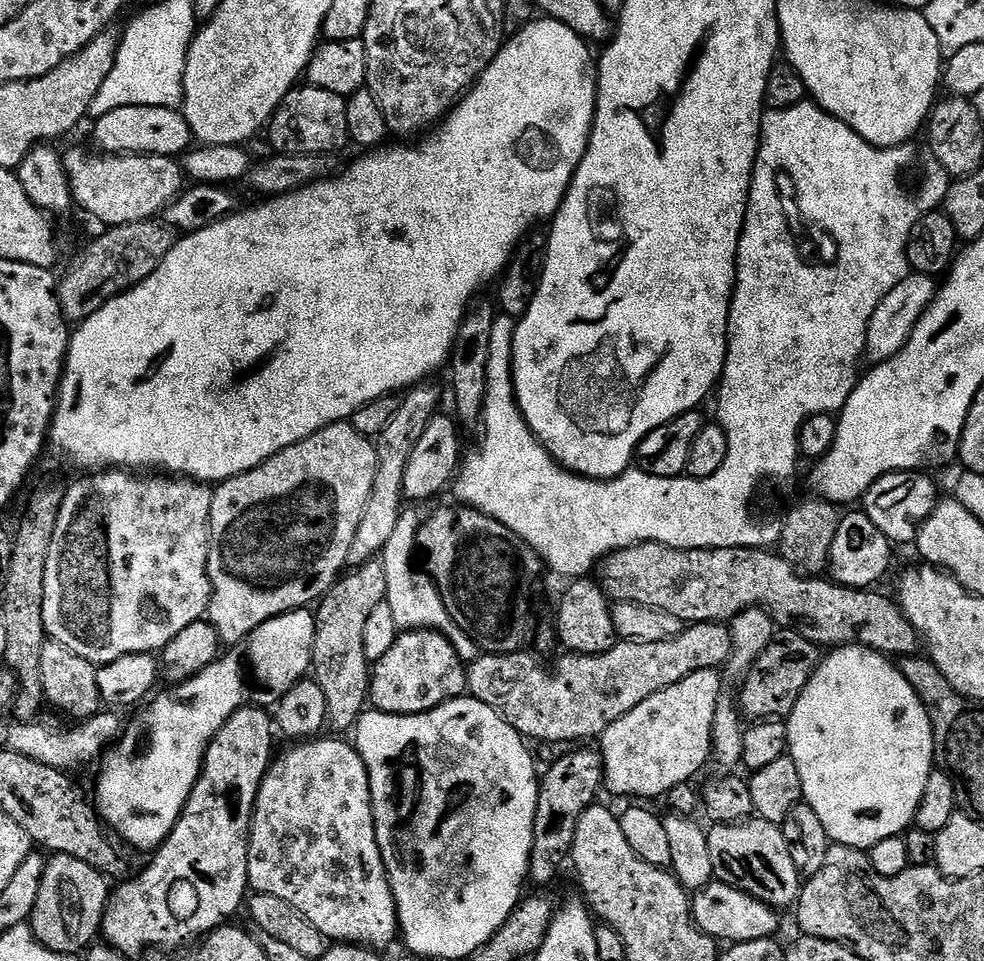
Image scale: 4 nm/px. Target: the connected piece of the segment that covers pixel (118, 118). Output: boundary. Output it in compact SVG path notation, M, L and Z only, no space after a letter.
M122 106L99 117L96 124L95 147L113 156L151 156L163 154L180 158L189 151L194 137L183 111L162 106Z

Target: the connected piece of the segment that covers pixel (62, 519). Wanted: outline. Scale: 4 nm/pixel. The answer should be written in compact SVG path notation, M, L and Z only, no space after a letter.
M96 470L83 476L86 477L70 485L64 492L64 501L50 542L50 554L46 554L46 590L42 598L42 618L47 639L66 646L66 650L74 650L78 658L86 658L97 666L126 658L128 654L159 653L171 640L178 638L178 634L182 634L190 622L201 619L212 601L208 555L212 541L210 510L213 489L207 483L191 478L169 478L164 474L140 475L128 470Z

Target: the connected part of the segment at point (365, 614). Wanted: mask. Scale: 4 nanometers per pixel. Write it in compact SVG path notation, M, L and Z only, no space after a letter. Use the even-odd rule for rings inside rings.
M383 559L368 560L353 567L333 584L315 609L316 633L312 672L326 694L328 724L333 733L355 729L370 700L370 662L366 658L365 631L370 613L388 599ZM352 571L352 573L350 573ZM320 608L320 609L319 609ZM365 704L365 705L364 705Z

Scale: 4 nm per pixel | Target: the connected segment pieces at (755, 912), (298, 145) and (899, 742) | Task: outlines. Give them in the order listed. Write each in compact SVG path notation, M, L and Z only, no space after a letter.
M713 882L699 889L691 897L692 917L707 936L717 942L727 942L729 945L755 940L771 940L780 928L781 913L764 901L736 889L732 885Z
M305 83L303 86L291 88L266 125L268 140L272 143L271 151L281 156L336 154L343 144L349 143L346 126L347 105L345 97L330 94L330 90L322 90L313 84Z
M845 644L843 648L831 649L821 659L815 674L806 682L794 710L786 718L786 723L788 725L786 752L798 766L798 774L802 774L803 803L810 805L815 814L818 814L818 819L825 827L831 843L867 850L873 848L878 842L882 842L882 838L894 838L901 835L915 821L918 802L922 802L922 790L926 790L926 778L930 778L930 774L934 770L936 760L934 734L926 706L918 698L914 686L910 686L910 682L906 682L899 667L889 657L883 656L881 652L863 648L861 644Z

